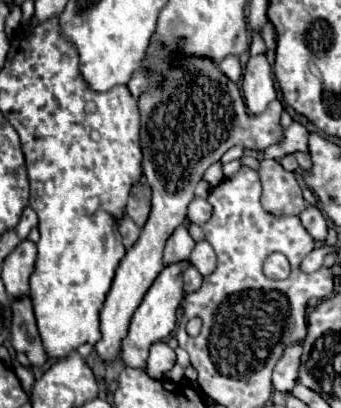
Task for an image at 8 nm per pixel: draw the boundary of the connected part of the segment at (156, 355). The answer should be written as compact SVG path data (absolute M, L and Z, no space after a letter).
M157 342L149 350L149 360L147 360L147 374L151 378L163 378L173 366L175 366L175 350L169 348L167 342Z

